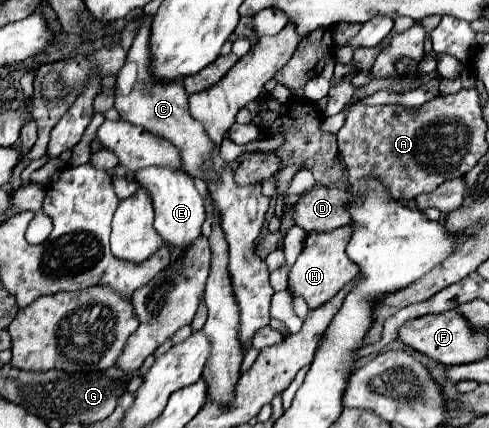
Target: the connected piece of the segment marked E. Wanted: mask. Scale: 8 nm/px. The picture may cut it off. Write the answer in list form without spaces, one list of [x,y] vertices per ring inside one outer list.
[[[143,168],[135,174],[135,180],[147,188],[155,208],[155,230],[165,244],[175,248],[191,246],[201,236],[201,226],[205,222],[205,206],[201,194],[193,186],[193,178],[185,172],[175,172],[167,168]]]

